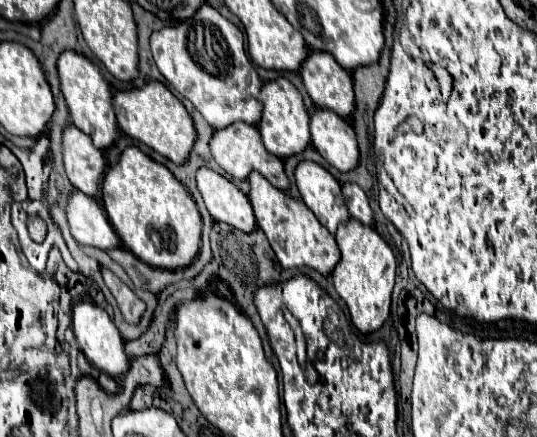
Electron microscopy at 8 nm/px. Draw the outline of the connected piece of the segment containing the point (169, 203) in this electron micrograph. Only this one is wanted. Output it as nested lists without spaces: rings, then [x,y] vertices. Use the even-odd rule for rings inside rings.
[[[128,146],[118,164],[106,172],[102,202],[122,244],[154,268],[178,270],[198,254],[202,222],[192,196],[166,166],[154,162],[138,146]]]

